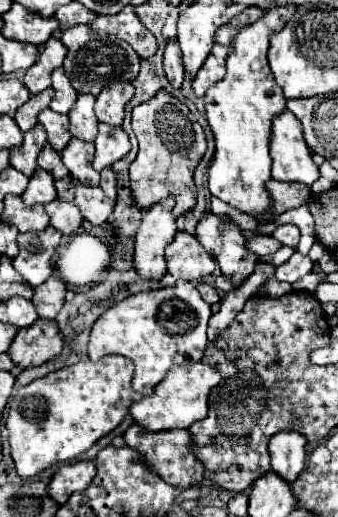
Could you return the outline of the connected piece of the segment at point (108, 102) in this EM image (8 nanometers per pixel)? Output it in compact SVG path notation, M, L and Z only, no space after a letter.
M113 82L105 86L105 90L95 100L95 114L99 122L121 126L125 116L125 106L133 98L135 88L131 82Z

